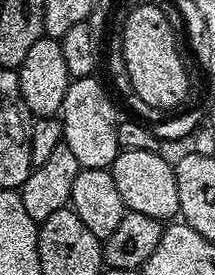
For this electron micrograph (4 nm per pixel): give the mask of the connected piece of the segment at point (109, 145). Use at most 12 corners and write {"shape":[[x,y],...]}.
{"shape":[[95,76],[69,80],[62,143],[81,169],[121,150],[116,105]]}

